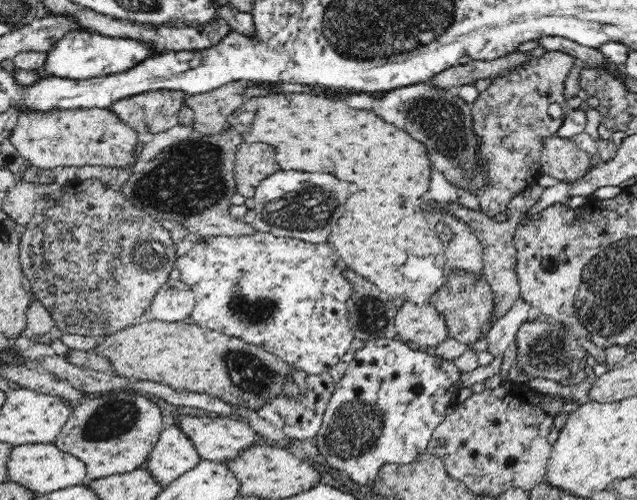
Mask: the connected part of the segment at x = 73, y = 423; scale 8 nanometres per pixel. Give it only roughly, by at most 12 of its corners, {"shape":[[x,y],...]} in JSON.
{"shape":[[114,391],[74,408],[53,444],[93,481],[142,468],[162,413]]}

